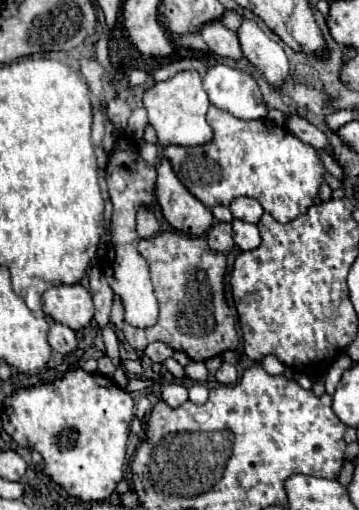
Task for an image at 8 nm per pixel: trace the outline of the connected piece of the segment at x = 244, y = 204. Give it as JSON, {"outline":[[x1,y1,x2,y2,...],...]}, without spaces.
{"outline":[[239,197,239,199,235,199,235,201,231,203,231,213,233,213,235,219,241,219,241,221,245,221,245,223,257,225,259,219,261,219,261,215,263,215,265,211,263,211,263,207,261,207,259,201,255,201,255,199,251,199,251,197]]}

